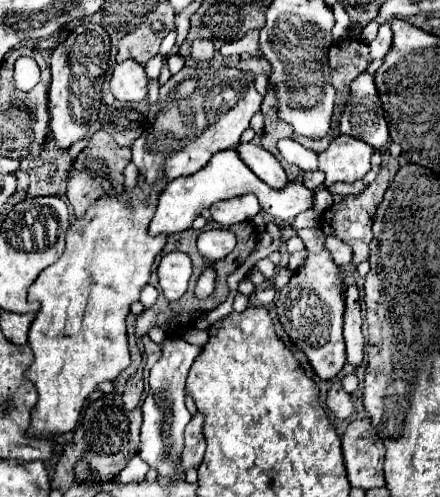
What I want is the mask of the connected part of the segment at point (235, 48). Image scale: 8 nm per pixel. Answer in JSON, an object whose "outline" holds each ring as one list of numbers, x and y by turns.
{"outline":[[250,30,242,40,232,42,232,44,224,44,220,48,220,52,224,56,232,56,232,54,250,54,256,56,258,54,258,30]]}

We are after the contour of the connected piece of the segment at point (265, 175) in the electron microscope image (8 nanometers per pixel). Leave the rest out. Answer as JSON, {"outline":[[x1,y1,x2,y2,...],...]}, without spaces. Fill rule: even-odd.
{"outline":[[248,142,248,144,238,144,238,154,244,160,244,164,268,186,280,190,284,188,284,184,288,184,286,172,280,166,280,162,276,162,276,158,272,154,268,154,262,146]]}

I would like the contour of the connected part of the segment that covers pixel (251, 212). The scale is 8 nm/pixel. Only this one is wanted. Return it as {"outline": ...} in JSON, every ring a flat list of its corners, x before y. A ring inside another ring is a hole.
{"outline":[[244,194,240,198,222,200,210,206,212,220,218,222,220,226,232,226,238,222,252,220,258,212,260,212,260,204,254,194]]}

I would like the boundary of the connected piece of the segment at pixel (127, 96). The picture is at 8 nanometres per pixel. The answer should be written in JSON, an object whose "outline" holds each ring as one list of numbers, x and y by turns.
{"outline":[[124,60,116,64,110,80,110,92,122,102,140,102,148,94,148,76,144,66,136,60]]}

